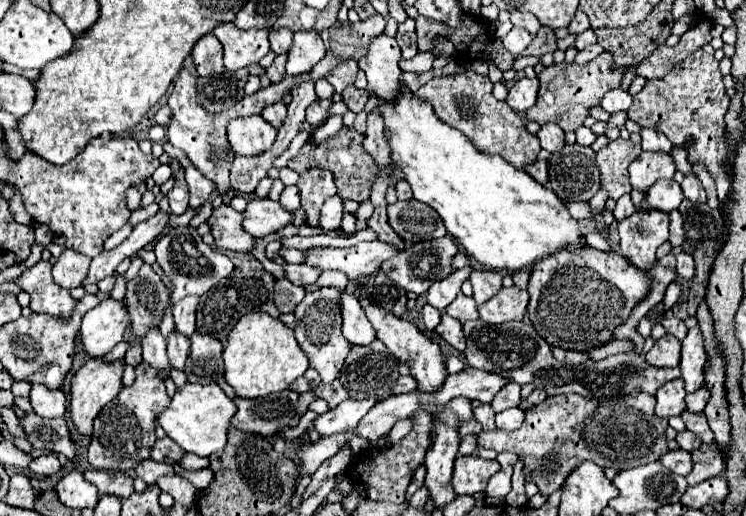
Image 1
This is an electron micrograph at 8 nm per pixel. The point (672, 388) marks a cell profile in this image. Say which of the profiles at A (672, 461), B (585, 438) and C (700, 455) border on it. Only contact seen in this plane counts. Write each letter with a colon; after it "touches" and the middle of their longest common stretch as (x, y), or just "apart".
A: apart
B: touches (654, 410)
C: apart

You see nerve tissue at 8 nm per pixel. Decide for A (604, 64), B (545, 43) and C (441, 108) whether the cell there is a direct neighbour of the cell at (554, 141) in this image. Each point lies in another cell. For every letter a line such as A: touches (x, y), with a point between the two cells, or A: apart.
A: touches (555, 125)
B: apart
C: touches (538, 141)

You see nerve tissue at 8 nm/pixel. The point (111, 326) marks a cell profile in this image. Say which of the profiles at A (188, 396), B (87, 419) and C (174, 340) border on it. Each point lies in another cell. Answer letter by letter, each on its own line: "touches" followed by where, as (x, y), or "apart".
A: apart
B: touches (94, 359)
C: apart

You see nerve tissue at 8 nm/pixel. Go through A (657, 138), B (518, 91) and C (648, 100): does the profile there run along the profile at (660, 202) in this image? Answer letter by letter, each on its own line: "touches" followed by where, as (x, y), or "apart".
A: apart
B: apart
C: apart

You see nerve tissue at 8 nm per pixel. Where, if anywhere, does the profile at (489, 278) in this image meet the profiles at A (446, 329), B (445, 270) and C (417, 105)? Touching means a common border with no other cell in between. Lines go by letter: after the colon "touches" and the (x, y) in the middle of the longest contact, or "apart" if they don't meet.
A: apart
B: apart
C: touches (488, 269)

